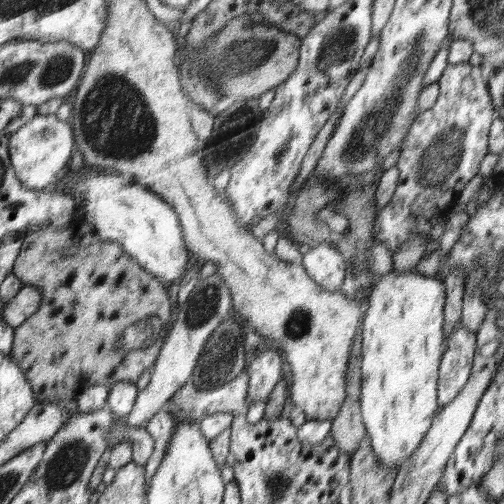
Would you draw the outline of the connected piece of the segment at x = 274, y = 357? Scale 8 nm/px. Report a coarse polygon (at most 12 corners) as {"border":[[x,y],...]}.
{"border":[[268,349],[245,368],[247,402],[267,400],[286,366]]}

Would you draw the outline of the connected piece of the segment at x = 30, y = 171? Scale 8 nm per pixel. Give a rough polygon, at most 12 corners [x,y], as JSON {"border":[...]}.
{"border":[[37,115],[9,141],[22,184],[42,191],[71,161],[72,128]]}

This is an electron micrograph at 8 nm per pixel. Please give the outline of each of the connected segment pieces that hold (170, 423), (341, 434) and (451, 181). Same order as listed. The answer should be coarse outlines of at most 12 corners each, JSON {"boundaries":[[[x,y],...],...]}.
{"boundaries":[[[163,408],[145,424],[154,450],[145,468],[144,482],[161,465],[178,419]],[[363,316],[351,346],[346,395],[329,434],[350,455],[367,436],[359,401]],[[447,65],[402,142],[373,238],[390,253],[457,206],[496,112],[481,66]]]}

